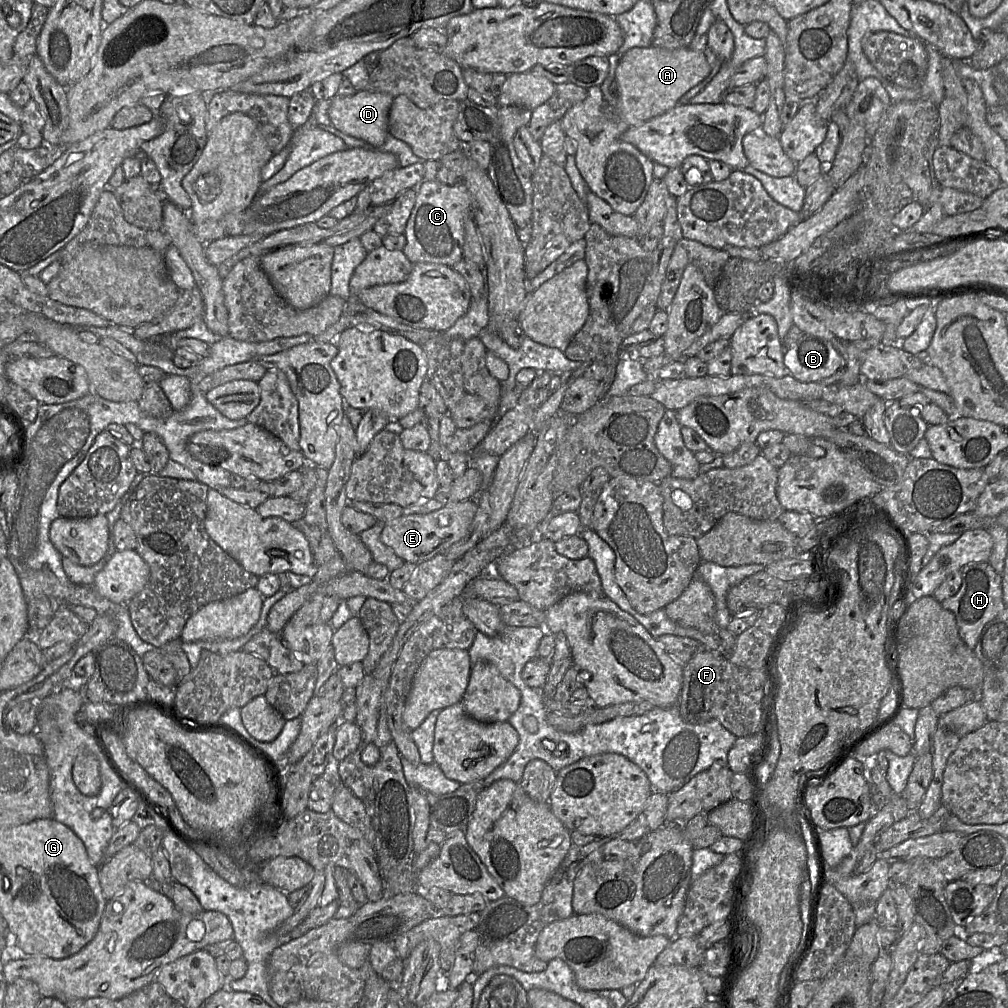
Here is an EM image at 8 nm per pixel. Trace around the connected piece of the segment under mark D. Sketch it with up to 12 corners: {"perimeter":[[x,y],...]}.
{"perimeter":[[389,94],[336,95],[337,130],[373,146],[389,135]]}

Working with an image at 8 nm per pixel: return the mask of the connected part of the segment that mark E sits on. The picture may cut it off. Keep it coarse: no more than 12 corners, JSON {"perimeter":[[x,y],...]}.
{"perimeter":[[476,499],[384,523],[381,541],[405,562],[444,553],[467,533]]}

